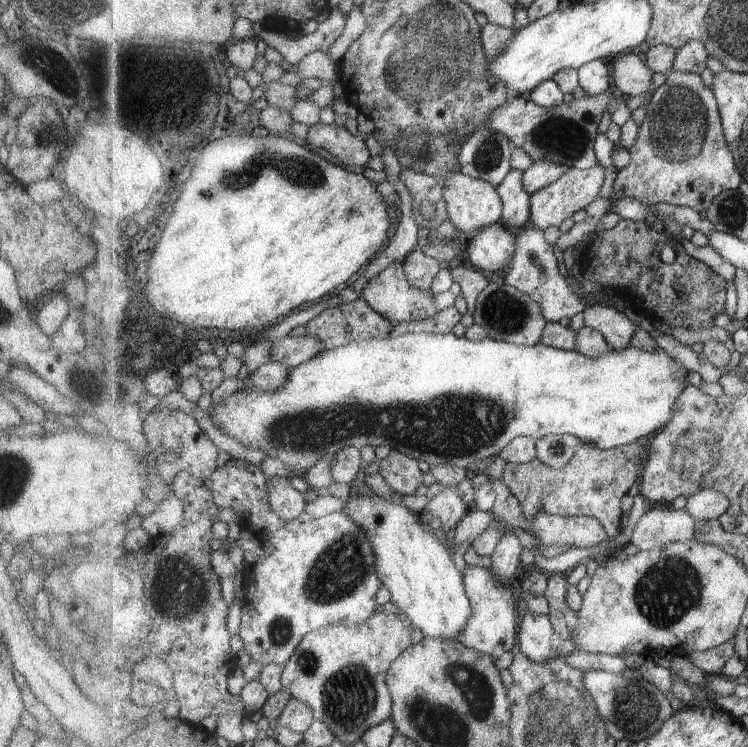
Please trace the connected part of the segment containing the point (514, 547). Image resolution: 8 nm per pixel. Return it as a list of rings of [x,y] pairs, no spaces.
[[[504,530],[504,536],[491,556],[492,573],[497,574],[502,581],[512,581],[515,572],[521,568],[521,554],[523,554],[522,540],[511,531]]]

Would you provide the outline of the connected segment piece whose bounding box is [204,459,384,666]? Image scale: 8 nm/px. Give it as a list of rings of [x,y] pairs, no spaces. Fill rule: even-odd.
[[[232,459],[218,469],[212,476],[209,476],[209,479],[205,480],[204,484],[213,494],[215,503],[219,507],[230,508],[239,517],[237,521],[238,525],[241,527],[239,544],[244,551],[248,582],[244,601],[240,603],[241,616],[238,635],[243,640],[245,652],[252,657],[252,660],[262,663],[264,666],[271,665],[272,663],[285,666],[289,663],[289,660],[292,660],[293,654],[297,651],[297,648],[300,647],[300,643],[304,637],[311,632],[321,629],[322,627],[329,627],[330,625],[355,627],[356,625],[364,624],[377,614],[377,606],[379,606],[379,604],[377,603],[376,597],[384,585],[376,570],[376,552],[373,549],[372,541],[368,537],[368,532],[357,524],[348,513],[345,511],[338,511],[337,513],[317,519],[307,514],[307,512],[303,512],[296,520],[283,521],[270,508],[270,497],[268,494],[269,478],[265,478],[265,474],[263,474],[263,470],[261,470],[260,466],[249,464],[247,468],[239,468],[236,460]]]

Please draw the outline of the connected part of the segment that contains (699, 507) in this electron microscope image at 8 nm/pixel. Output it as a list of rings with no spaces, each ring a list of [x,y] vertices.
[[[709,488],[700,490],[699,493],[687,498],[685,510],[696,520],[711,521],[719,519],[729,511],[730,507],[732,507],[732,502],[729,502],[729,498],[725,494]]]

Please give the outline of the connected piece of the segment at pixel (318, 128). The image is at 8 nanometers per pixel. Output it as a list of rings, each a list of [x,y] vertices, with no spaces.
[[[319,122],[312,126],[307,141],[331,153],[347,168],[366,166],[371,158],[364,136],[353,136],[347,128],[334,123],[327,125]]]

